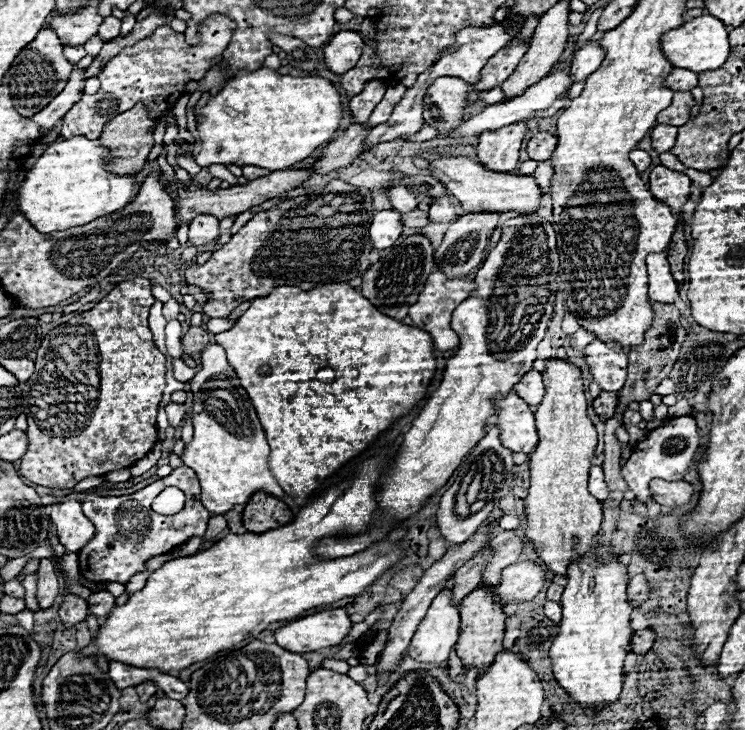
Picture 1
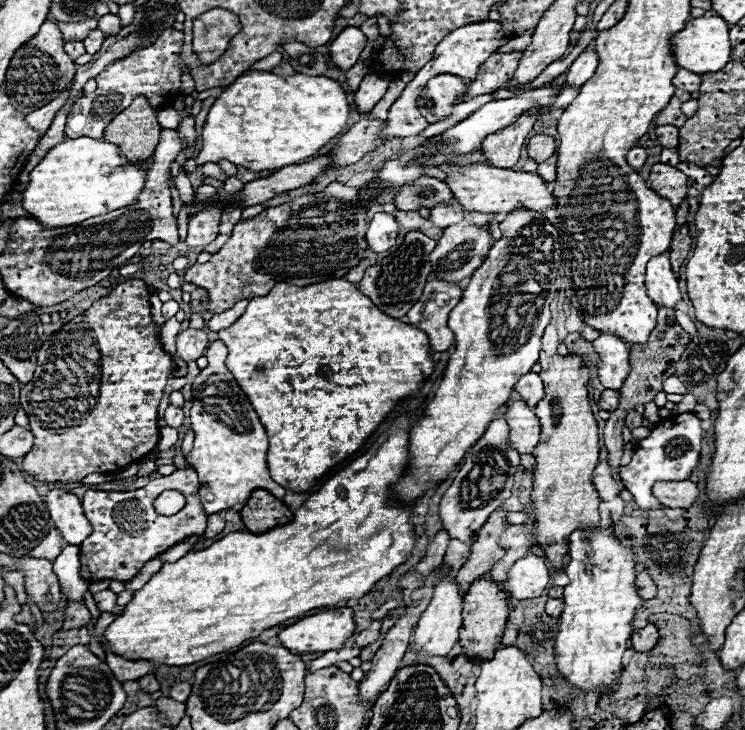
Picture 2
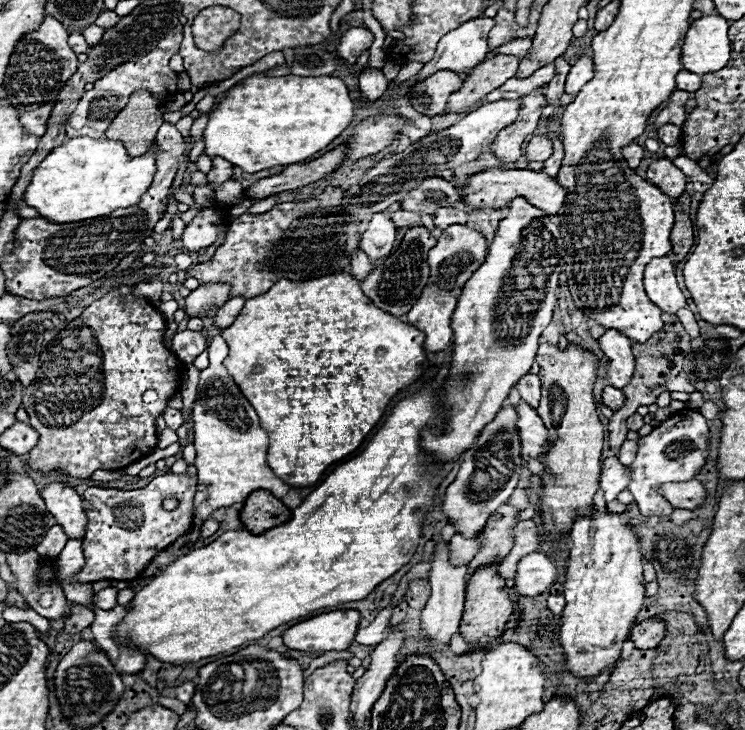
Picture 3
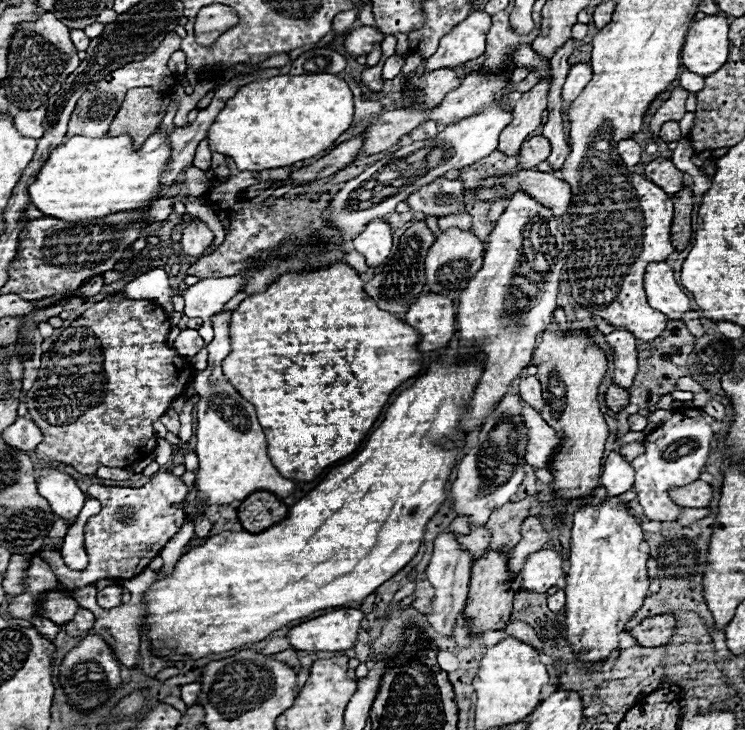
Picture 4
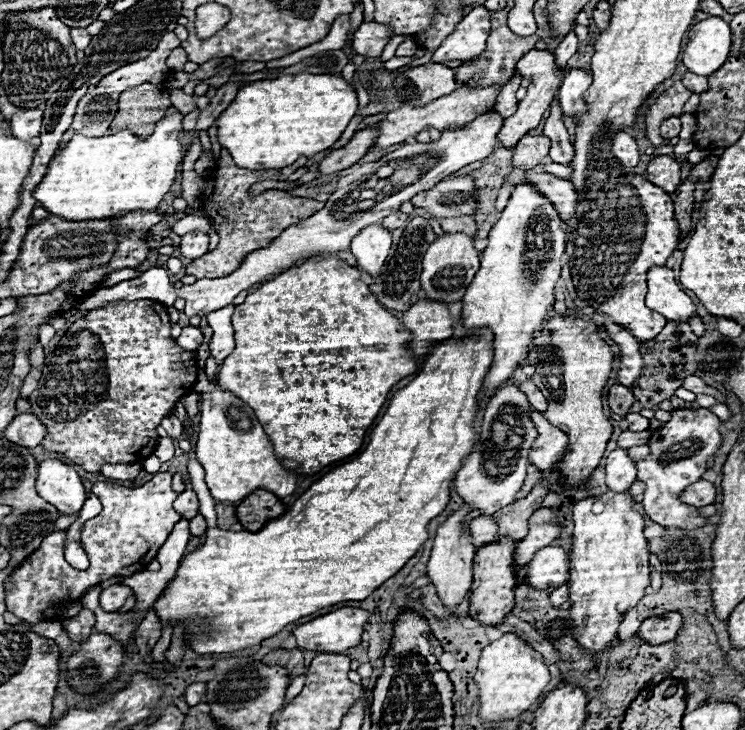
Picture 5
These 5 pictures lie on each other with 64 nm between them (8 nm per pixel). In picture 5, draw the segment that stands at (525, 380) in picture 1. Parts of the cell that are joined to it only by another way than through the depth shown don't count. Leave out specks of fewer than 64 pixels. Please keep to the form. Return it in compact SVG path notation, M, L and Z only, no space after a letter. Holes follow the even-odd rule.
M526 380L526 382L522 382L520 384L520 390L528 396L528 400L530 400L530 404L534 406L534 410L538 410L538 412L546 412L546 408L548 408L548 402L546 402L546 398L542 396L542 392L534 386L534 382L532 380Z

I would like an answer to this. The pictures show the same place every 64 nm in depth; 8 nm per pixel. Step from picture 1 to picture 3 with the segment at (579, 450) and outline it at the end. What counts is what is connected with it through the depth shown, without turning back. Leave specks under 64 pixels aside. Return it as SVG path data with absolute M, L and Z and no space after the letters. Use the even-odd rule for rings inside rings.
M544 342L538 348L536 364L540 364L538 376L542 380L542 400L536 412L542 416L554 444L542 456L542 464L546 468L546 476L542 478L544 488L540 490L542 524L544 534L562 534L572 528L576 516L588 516L588 512L592 512L592 498L598 490L602 468L600 456L606 432L602 428L592 390L600 360L596 354L576 344L568 344L560 350L558 346Z

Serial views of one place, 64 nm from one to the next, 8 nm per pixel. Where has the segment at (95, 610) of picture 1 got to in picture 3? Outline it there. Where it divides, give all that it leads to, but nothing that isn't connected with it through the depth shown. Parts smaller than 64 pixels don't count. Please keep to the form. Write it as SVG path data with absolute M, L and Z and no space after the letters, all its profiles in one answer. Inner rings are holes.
M104 588L104 590L94 594L94 604L98 608L102 608L102 610L112 610L118 604L116 598L118 598L118 590L116 588Z

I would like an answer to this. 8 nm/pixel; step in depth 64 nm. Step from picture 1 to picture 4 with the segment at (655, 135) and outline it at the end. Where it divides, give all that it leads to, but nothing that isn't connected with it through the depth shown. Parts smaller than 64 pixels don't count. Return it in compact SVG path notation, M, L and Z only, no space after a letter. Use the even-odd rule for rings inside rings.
M678 122L664 124L662 130L660 130L660 138L664 142L676 142L676 140L680 140L680 124Z

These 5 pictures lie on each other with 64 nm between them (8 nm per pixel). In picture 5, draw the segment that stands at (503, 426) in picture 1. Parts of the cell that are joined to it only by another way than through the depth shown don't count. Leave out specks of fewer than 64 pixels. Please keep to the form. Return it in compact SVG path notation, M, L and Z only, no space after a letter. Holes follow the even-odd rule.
M532 412L532 422L536 424L536 430L538 430L538 442L532 446L532 452L530 452L530 462L534 466L538 466L540 470L554 470L556 464L566 456L570 454L570 448L568 448L568 436L552 426L544 414L540 412Z

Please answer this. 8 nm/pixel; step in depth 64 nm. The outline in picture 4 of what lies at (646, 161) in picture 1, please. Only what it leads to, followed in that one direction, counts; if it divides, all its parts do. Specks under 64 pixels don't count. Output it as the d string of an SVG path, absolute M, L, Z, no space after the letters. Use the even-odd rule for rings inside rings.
M624 138L624 140L620 140L618 146L616 146L616 150L618 150L620 158L624 160L624 164L626 164L628 168L632 168L632 166L636 166L636 164L640 162L640 154L642 154L642 150L640 150L638 142L634 142L632 138Z

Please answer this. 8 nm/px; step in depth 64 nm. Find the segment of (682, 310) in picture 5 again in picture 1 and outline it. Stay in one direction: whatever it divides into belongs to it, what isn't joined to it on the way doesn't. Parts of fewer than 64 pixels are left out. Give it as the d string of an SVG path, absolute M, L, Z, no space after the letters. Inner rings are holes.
M666 252L650 254L646 258L648 264L648 284L650 284L650 300L672 304L678 298L678 284L672 278L670 264L666 260Z

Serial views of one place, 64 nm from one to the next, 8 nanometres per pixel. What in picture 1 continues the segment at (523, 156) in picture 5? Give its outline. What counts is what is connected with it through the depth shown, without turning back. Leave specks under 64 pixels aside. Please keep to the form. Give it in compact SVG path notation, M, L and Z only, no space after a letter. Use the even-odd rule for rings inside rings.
M538 132L538 134L532 136L532 140L528 142L526 150L528 150L528 154L530 154L532 160L544 162L544 160L548 160L548 158L552 156L556 144L558 144L558 138L556 138L554 134L550 134L550 132Z

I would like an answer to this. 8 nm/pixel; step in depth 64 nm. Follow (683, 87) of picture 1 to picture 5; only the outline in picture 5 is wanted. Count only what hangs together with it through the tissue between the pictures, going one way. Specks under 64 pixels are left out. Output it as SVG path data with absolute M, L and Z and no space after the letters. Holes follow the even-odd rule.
M686 72L684 78L682 78L682 82L694 94L702 94L702 92L708 90L708 78L706 76L696 76L692 72Z

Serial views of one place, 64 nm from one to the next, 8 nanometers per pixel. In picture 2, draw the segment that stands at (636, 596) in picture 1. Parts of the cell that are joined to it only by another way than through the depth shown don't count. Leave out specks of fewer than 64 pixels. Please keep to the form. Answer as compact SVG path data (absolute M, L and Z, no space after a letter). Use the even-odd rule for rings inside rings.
M642 570L638 574L638 582L636 582L636 588L640 588L640 596L646 600L646 598L652 598L656 594L656 584L654 580L650 578L650 574L646 570Z

